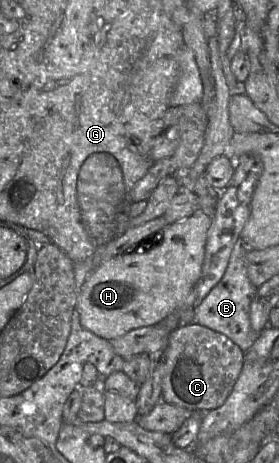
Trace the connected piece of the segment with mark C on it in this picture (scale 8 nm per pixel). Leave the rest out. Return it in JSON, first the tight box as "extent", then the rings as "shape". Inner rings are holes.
{"extent":[162,323,244,413],"shape":[[[191,323],[170,334],[162,363],[162,401],[206,413],[221,406],[232,391],[243,368],[244,352],[225,335]]]}

